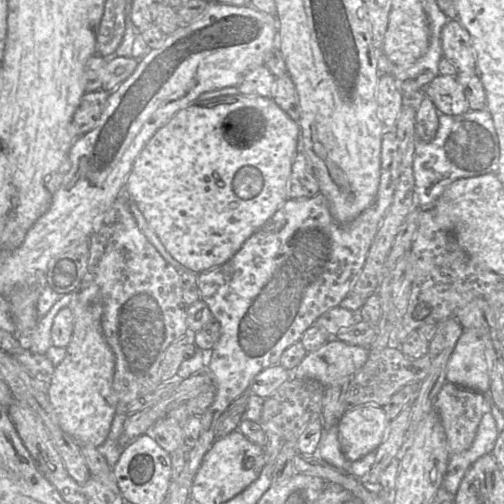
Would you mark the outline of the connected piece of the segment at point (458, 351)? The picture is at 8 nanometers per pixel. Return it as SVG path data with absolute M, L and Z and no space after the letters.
M463 330L457 340L446 369L446 382L474 392L485 393L489 389L488 363L486 346L482 337L485 335L476 330Z

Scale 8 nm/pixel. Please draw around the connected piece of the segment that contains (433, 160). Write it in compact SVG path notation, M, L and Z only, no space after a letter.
M485 108L449 116L440 113L439 127L435 137L424 142L415 139L413 157L414 199L415 206L420 210L431 210L436 200L454 181L461 178L496 173L499 161L498 137L492 116Z

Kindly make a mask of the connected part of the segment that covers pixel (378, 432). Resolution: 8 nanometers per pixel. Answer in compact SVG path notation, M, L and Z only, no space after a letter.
M362 405L346 411L337 424L338 440L345 458L354 462L375 452L389 422L381 406Z

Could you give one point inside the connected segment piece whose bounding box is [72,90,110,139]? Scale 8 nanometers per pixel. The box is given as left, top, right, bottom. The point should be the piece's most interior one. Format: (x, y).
(91, 106)

